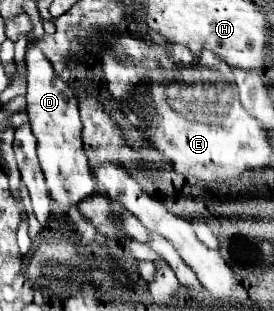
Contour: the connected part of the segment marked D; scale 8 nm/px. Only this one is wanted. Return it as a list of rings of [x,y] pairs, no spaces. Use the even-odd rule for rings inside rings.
[[[35,46],[27,48],[27,80],[27,116],[37,138],[39,164],[45,174],[49,196],[57,202],[59,216],[67,216],[73,206],[79,206],[81,200],[91,198],[97,192],[89,160],[83,150],[77,94],[55,74],[51,62],[43,56],[43,52],[37,52]]]

